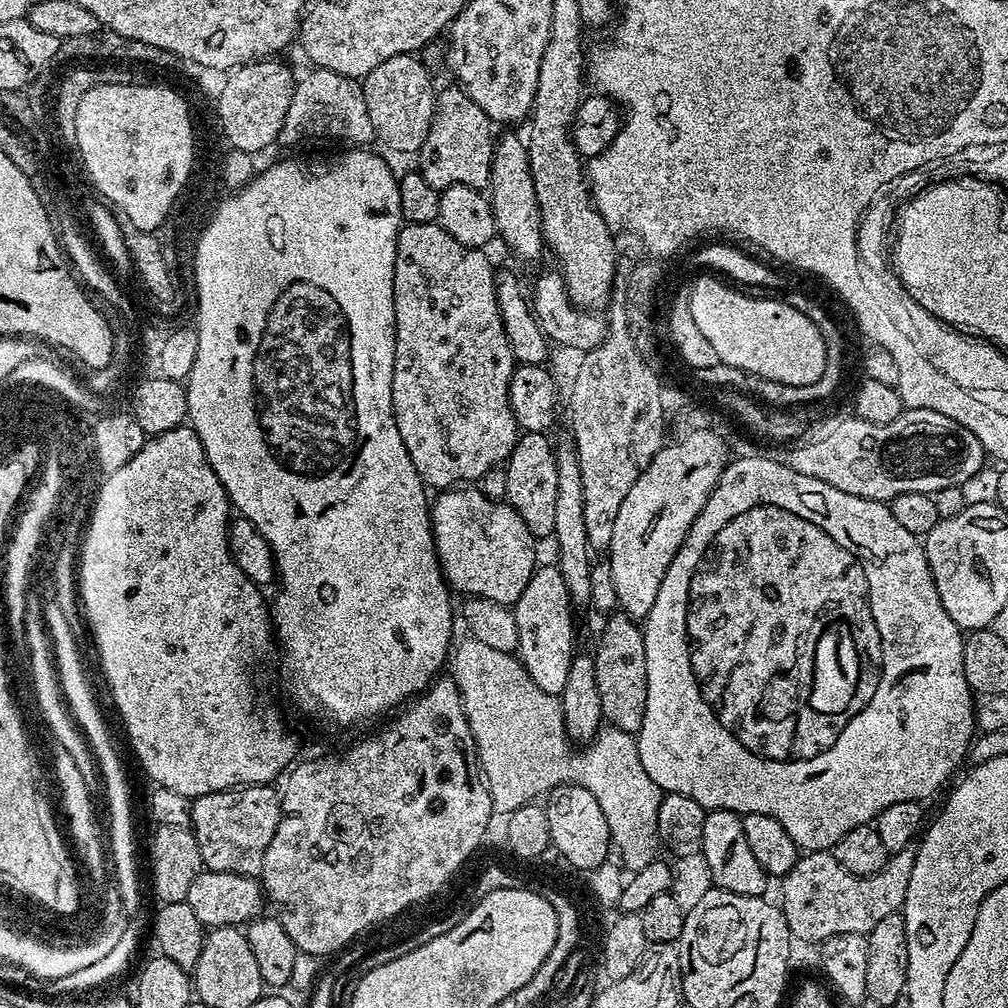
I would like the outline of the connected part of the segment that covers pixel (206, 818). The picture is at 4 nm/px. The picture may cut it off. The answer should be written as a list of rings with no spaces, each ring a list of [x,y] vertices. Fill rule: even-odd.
[[[246,784],[192,800],[190,827],[207,871],[259,877],[266,846],[270,846],[282,815],[282,796],[274,789],[272,784]]]

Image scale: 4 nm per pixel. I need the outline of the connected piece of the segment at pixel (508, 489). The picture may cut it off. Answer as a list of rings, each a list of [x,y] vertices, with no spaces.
[[[521,431],[503,469],[503,495],[518,514],[518,518],[526,522],[526,530],[530,530],[533,538],[551,537],[556,531],[554,510],[558,503],[558,470],[553,441],[548,441],[546,437],[548,436],[544,432]]]

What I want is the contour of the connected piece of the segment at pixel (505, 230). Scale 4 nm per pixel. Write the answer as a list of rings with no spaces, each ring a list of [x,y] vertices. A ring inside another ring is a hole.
[[[512,132],[499,133],[492,149],[492,173],[488,179],[490,185],[490,199],[492,202],[492,213],[496,223],[496,235],[520,260],[536,260],[540,251],[545,251],[546,245],[540,230],[540,207],[538,198],[534,194],[534,182],[528,169],[528,150],[523,139],[520,140]]]

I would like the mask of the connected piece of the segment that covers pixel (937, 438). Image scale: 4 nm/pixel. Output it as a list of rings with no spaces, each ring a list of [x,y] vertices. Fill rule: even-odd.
[[[921,408],[905,410],[886,426],[849,418],[834,425],[813,445],[797,447],[794,454],[794,466],[802,474],[846,490],[846,494],[881,502],[890,502],[898,494],[931,494],[951,484],[962,485],[986,464],[982,442],[966,426],[950,422],[946,414]]]

